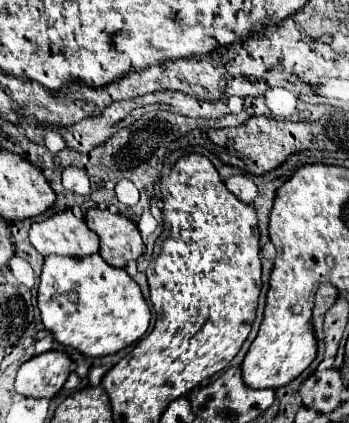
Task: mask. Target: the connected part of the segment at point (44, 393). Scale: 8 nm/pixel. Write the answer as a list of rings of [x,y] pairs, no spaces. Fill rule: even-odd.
[[[46,351],[22,363],[16,375],[16,391],[24,397],[52,399],[70,375],[70,357],[64,351]]]

